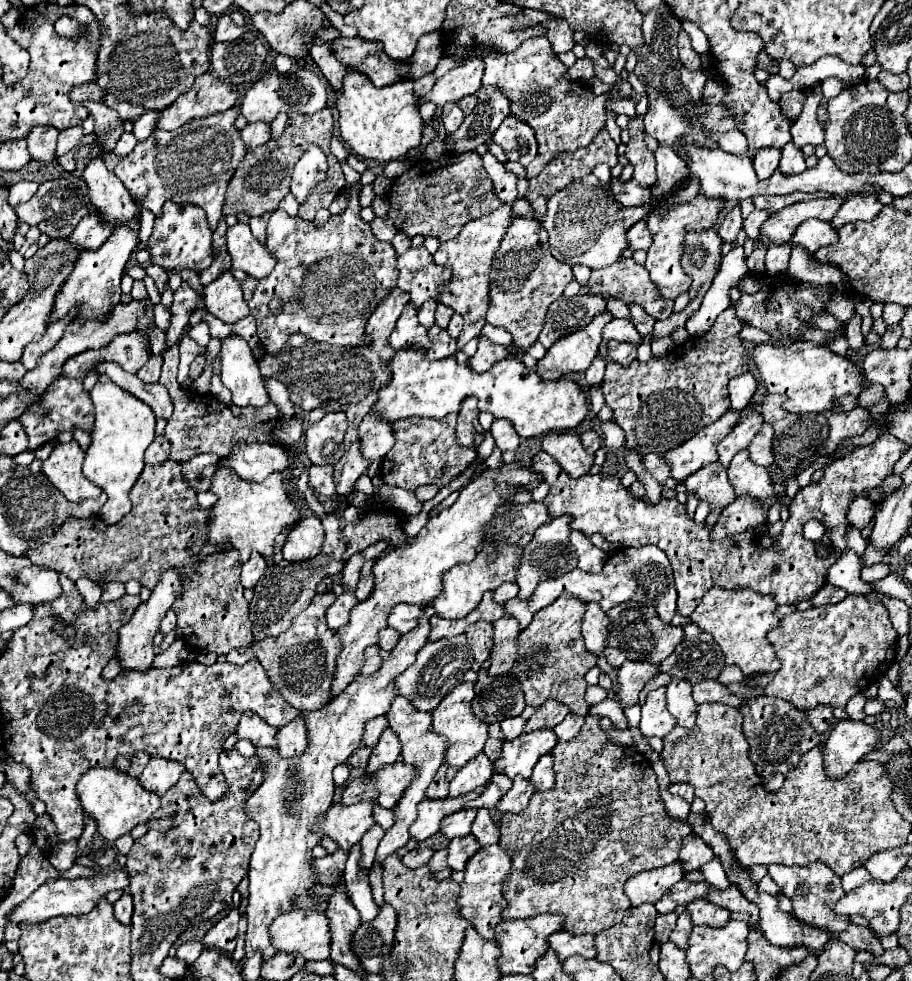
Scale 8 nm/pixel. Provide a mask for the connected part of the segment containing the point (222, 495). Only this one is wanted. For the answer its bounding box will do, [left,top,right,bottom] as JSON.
[198,468,300,564]

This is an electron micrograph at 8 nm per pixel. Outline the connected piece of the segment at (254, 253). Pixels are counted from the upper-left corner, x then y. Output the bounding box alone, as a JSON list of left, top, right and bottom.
[226,222,276,278]

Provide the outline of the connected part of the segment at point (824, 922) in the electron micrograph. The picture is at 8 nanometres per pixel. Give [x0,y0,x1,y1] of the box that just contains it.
[768,862,848,934]

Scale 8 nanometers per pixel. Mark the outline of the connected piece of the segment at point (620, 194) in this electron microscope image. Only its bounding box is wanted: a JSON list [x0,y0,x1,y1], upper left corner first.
[612,178,650,206]

